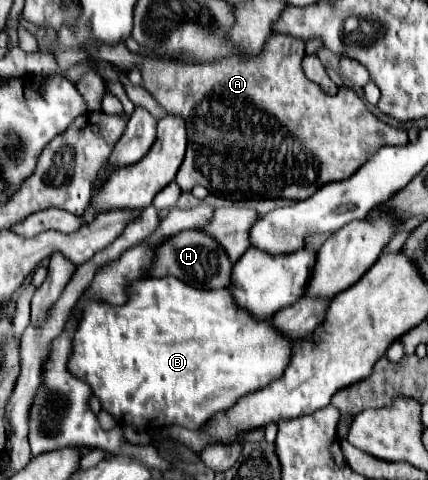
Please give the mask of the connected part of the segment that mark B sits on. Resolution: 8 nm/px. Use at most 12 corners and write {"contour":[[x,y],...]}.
{"contour":[[228,289],[88,301],[68,369],[140,427],[198,429],[298,339]]}

